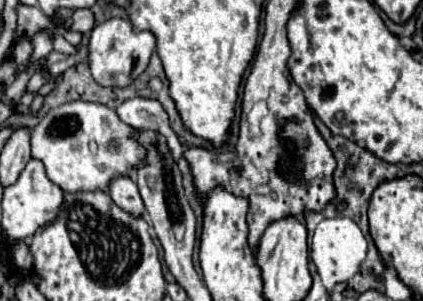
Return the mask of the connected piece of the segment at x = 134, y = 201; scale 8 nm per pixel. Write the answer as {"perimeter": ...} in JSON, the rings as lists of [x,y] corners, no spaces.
{"perimeter":[[[129,176],[113,178],[109,182],[107,192],[113,198],[113,202],[117,206],[121,206],[123,210],[127,210],[131,214],[143,214],[145,212],[145,206],[143,206],[143,200],[139,196],[139,190],[137,190],[135,182]]]}

